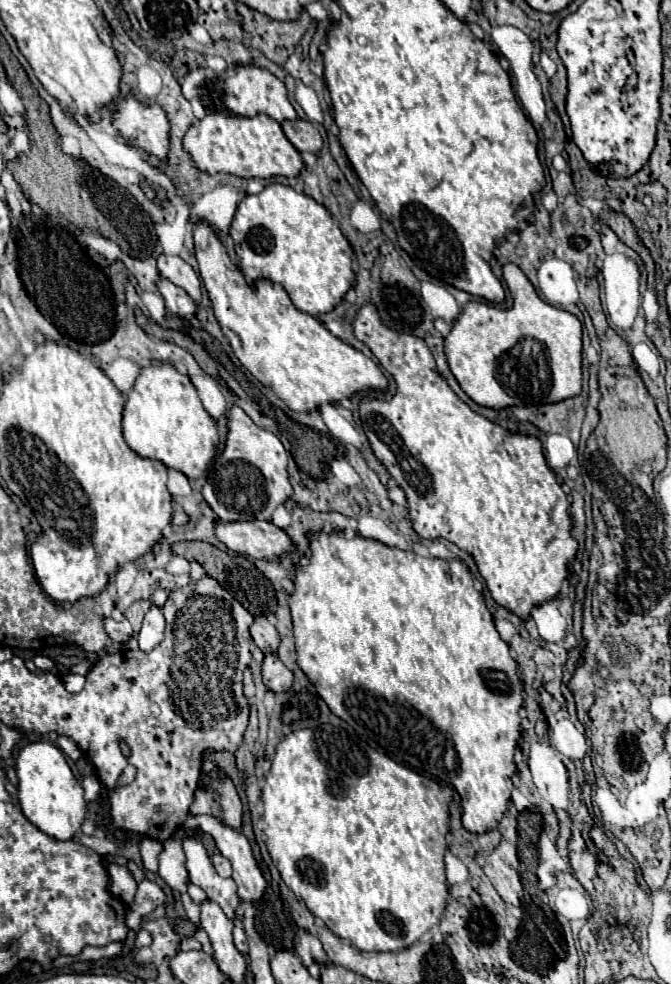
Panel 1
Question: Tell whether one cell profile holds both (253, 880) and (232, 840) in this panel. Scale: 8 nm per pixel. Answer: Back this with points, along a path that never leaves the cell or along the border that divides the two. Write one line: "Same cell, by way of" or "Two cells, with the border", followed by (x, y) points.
Same cell, by way of (252, 880)

